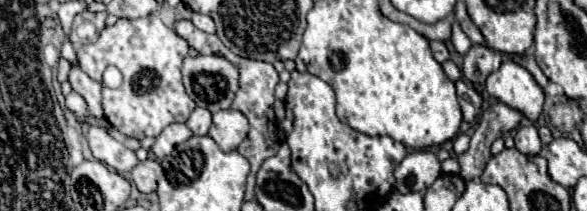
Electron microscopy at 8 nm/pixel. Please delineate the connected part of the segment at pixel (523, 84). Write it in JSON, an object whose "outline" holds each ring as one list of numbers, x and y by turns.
{"outline":[[505,60,497,72,487,78,487,92,499,102,519,110,535,122,543,108,543,90,535,78,519,64]]}

